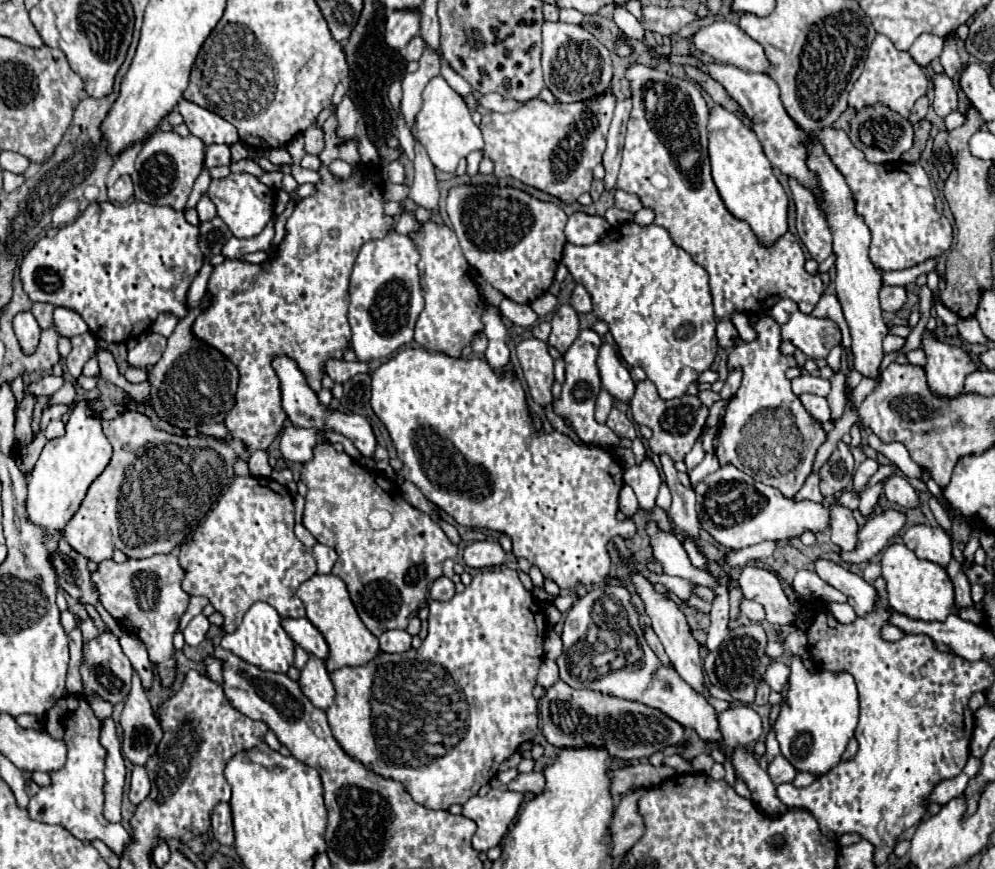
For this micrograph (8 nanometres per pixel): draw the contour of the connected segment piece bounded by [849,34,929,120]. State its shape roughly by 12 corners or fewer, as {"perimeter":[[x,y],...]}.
{"perimeter":[[877,34],[849,108],[881,102],[907,120],[929,80]]}

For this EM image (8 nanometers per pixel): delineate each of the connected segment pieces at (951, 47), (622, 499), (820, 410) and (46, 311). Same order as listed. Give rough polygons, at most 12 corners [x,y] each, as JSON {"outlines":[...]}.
{"outlines":[[[947,38],[941,64],[949,78],[963,72],[955,50],[957,38]],[[629,488],[619,492],[619,508],[633,516],[639,510],[635,492]],[[813,394],[799,396],[805,410],[817,420],[827,422],[831,410],[827,398]],[[35,302],[31,308],[39,326],[53,326],[53,306]]]}

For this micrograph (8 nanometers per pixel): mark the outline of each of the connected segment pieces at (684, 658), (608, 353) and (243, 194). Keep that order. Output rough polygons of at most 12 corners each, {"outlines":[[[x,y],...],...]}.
{"outlines":[[[639,572],[627,580],[643,600],[679,676],[705,688],[699,642],[681,608]],[[609,344],[599,350],[603,390],[623,404],[635,394],[629,370]],[[229,174],[207,194],[235,238],[257,236],[273,214],[273,190]]]}

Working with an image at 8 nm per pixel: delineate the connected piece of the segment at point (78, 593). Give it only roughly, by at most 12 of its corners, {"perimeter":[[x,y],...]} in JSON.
{"perimeter":[[53,552],[57,584],[81,606],[95,606],[87,558]]}

